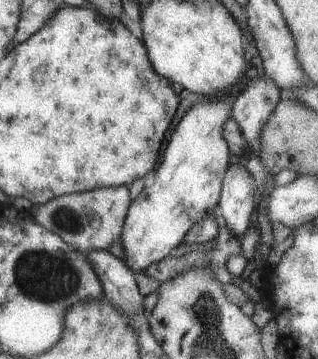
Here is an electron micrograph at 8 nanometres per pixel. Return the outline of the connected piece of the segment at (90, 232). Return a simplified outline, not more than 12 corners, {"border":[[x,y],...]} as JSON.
{"border":[[119,185],[32,205],[33,220],[74,249],[108,250],[130,202]]}

